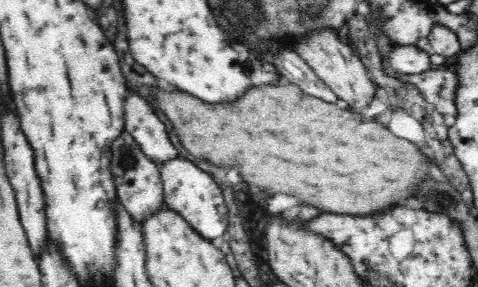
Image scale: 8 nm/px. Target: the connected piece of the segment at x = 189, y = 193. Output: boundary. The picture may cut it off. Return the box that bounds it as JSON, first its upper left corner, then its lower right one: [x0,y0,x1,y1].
[160,156,229,242]

